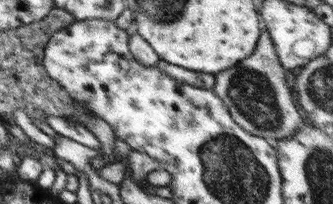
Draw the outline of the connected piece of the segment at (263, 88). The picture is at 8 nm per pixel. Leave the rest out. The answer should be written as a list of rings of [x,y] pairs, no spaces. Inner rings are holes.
[[[262,29],[260,41],[256,51],[238,65],[215,75],[214,95],[220,97],[222,102],[234,119],[244,131],[276,141],[290,138],[302,128],[302,123],[307,119],[301,114],[295,98],[295,92],[289,82],[289,75],[280,63],[275,52],[272,38]]]

